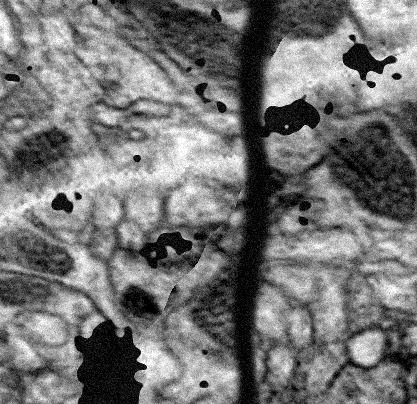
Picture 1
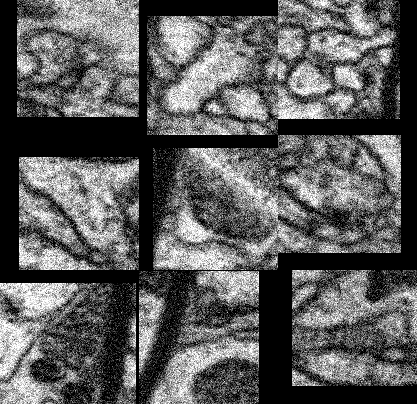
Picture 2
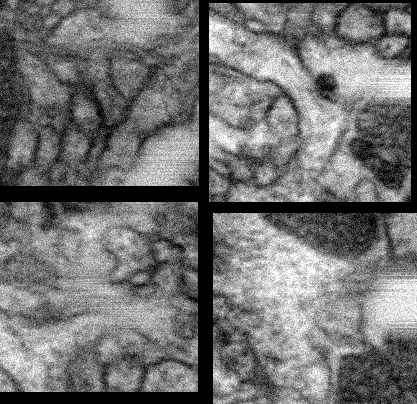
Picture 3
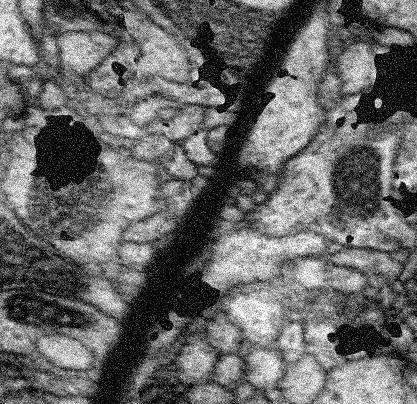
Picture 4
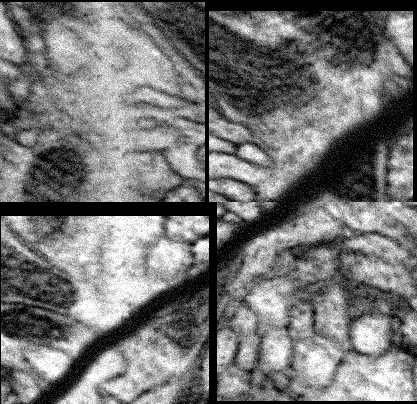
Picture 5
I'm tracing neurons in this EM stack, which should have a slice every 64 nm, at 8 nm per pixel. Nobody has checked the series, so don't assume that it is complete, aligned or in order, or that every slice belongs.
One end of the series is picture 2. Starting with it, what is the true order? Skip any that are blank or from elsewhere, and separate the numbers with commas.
2, 3, 1, 5, 4

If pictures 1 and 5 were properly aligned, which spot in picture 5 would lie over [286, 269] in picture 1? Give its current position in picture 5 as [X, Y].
[292, 251]

